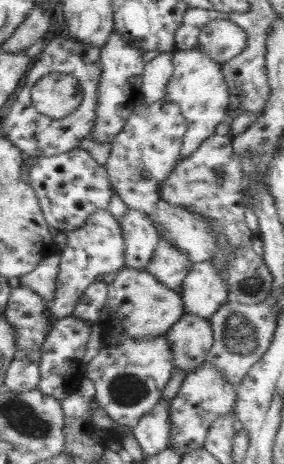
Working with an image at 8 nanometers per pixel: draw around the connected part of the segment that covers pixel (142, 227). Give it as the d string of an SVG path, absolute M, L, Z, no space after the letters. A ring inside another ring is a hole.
M132 208L124 212L124 218L120 218L119 224L126 246L124 267L132 269L146 267L158 246L158 229L152 224L148 214Z

